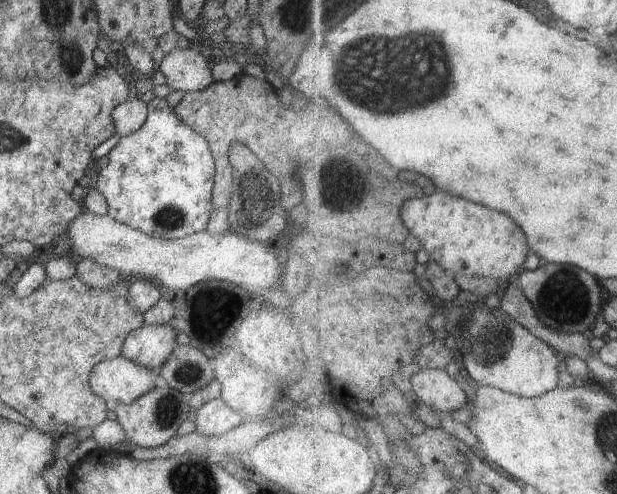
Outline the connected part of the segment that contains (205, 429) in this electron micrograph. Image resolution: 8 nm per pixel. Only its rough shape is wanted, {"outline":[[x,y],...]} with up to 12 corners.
{"outline":[[220,399],[203,403],[193,417],[204,436],[222,435],[240,415]]}

